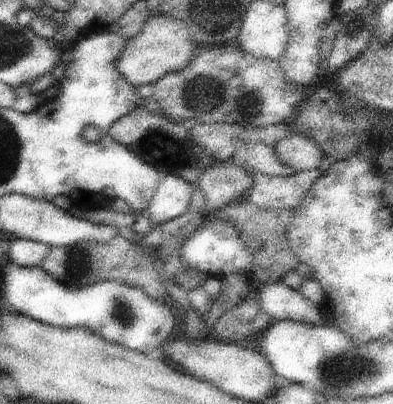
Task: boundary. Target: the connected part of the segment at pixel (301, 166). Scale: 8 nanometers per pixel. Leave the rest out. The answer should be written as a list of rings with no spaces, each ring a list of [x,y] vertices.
[[[291,135],[275,145],[276,153],[284,165],[296,171],[319,168],[323,162],[322,149],[308,136]]]

